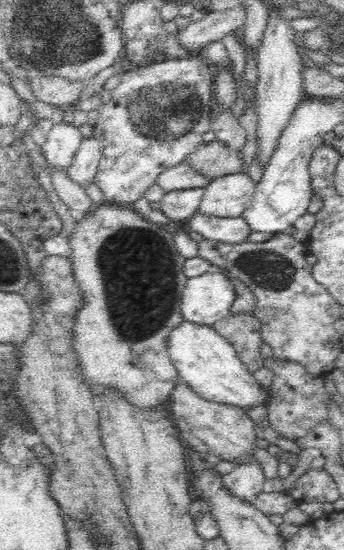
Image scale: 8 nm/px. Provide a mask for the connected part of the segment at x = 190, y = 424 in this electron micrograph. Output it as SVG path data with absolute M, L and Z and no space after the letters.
M179 380L174 381L173 390L170 392L170 415L173 425L179 432L182 442L188 443L197 453L202 455L210 454L221 459L221 461L232 461L236 465L248 463L248 461L257 461L256 456L260 451L255 447L257 436L254 423L251 421L245 408L226 405L225 403L216 403L200 397L190 386Z

